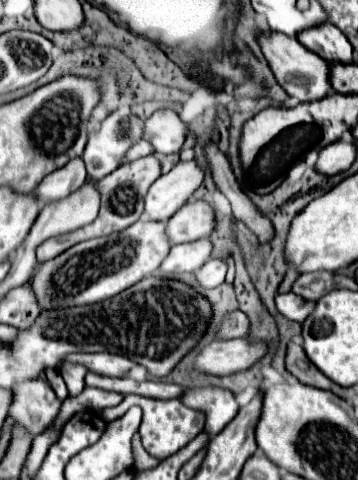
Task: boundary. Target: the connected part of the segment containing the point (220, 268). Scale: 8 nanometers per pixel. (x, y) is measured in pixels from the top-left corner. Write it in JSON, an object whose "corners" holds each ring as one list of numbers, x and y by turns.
{"corners":[[208,260,198,272,196,272,196,282,200,290,210,290,216,288,224,282,226,276,226,264,222,260]]}

